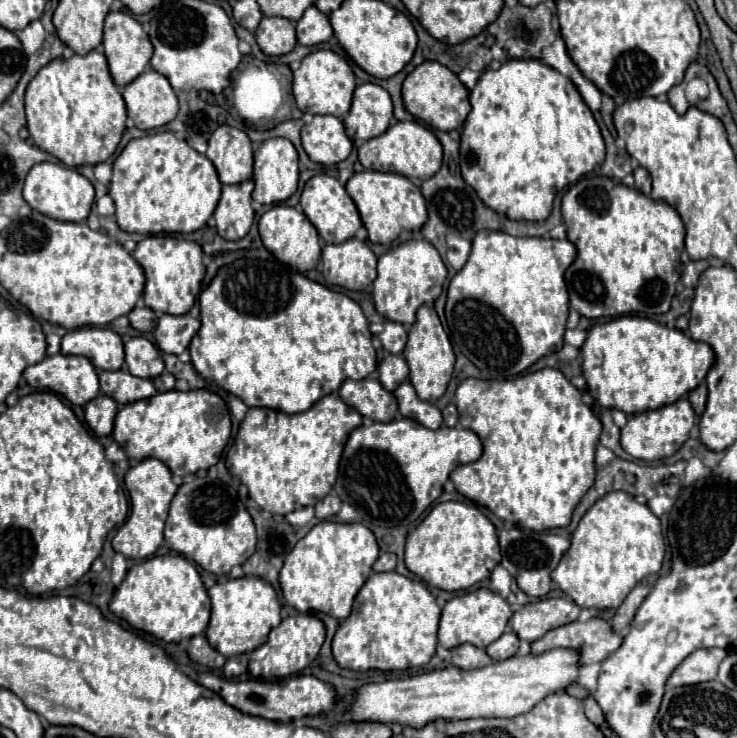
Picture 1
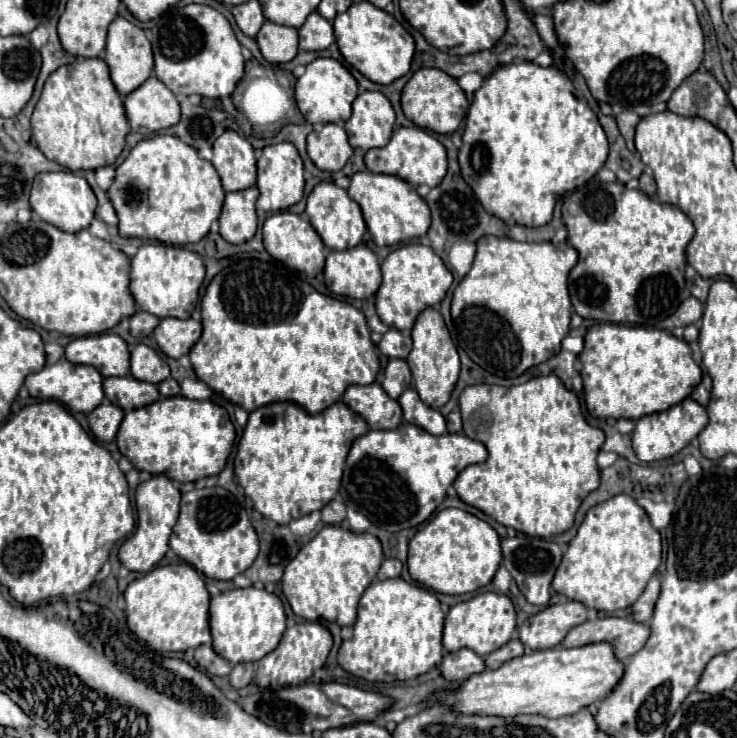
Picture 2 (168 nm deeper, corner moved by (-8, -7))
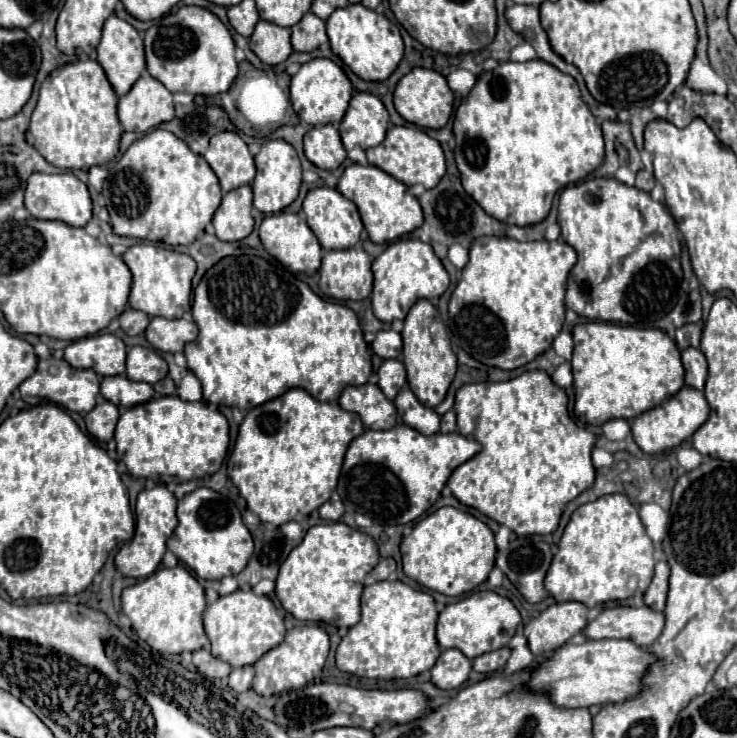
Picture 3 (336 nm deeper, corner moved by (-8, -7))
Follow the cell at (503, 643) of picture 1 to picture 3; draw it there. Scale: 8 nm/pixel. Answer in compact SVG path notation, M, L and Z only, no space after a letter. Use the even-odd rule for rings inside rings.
M502 647L502 649L498 649L498 651L490 651L490 653L484 653L484 655L476 657L476 659L472 661L472 667L474 667L474 671L478 671L478 673L490 675L490 673L502 669L502 667L506 665L508 657L510 657L510 649L508 649L508 647Z

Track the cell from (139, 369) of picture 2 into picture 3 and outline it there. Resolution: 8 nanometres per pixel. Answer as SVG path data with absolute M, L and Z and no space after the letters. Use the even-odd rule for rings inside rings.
M136 345L128 351L126 375L130 381L144 381L154 385L168 375L168 365L154 349Z

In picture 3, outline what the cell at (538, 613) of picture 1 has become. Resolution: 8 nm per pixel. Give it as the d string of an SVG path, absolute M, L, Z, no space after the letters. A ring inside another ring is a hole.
M568 601L554 603L538 617L530 619L524 625L524 635L528 639L530 651L542 659L548 653L562 647L570 637L580 633L586 627L588 607L584 603Z

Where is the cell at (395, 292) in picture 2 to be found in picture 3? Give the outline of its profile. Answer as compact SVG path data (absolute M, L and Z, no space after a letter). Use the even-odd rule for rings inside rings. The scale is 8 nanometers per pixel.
M400 239L390 243L382 255L372 263L374 289L372 289L372 309L380 321L394 321L408 315L416 299L434 299L448 289L448 273L440 259L434 255L432 247L420 239Z

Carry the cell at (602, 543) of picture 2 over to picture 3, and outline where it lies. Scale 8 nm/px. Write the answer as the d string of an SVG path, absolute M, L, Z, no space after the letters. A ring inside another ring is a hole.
M622 493L604 495L572 513L546 573L544 587L556 601L580 601L586 607L622 601L632 597L636 589L646 591L650 585L654 575L652 553L654 545L628 497Z

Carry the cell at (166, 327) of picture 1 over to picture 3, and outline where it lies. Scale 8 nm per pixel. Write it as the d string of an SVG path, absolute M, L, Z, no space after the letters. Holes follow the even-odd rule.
M152 317L146 327L146 339L158 351L178 353L184 351L184 345L198 337L198 327L190 317L164 319Z

